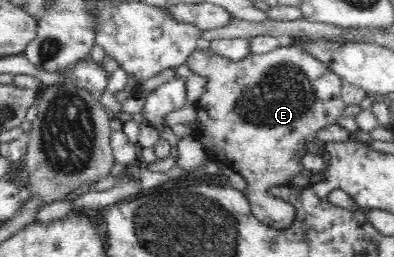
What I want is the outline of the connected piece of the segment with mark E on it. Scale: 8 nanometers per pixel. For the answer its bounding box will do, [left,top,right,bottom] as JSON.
[186,42,347,230]

